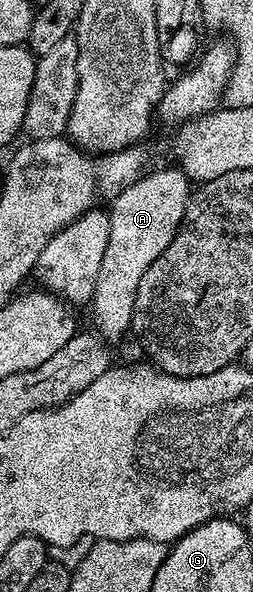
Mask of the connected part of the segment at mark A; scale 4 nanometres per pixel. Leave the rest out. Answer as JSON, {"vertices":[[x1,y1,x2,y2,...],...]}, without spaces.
{"vertices":[[155,169,138,177,110,202,109,243,105,246,105,259,97,275,95,293,89,309,95,312,95,325,99,337,108,342,128,336,133,315,133,299,137,299,137,283,141,275,169,247,173,235,179,230,189,196,189,178,182,169]]}

